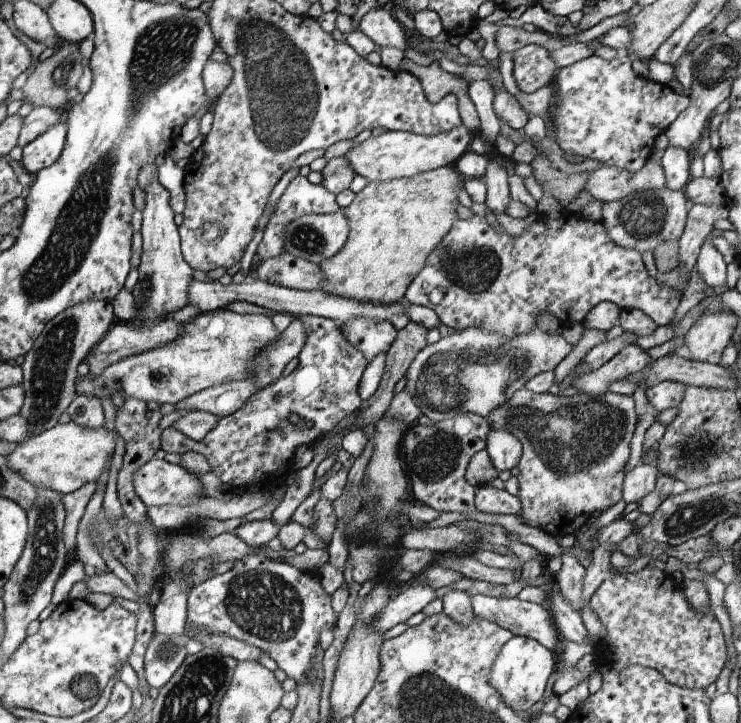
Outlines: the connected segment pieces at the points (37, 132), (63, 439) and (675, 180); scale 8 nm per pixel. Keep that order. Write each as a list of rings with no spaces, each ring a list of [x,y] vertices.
[[[48,106],[33,107],[24,117],[17,145],[24,148],[29,142],[44,134],[48,128],[56,126],[60,122],[61,113],[62,110],[52,110]]]
[[[71,420],[68,423],[56,424],[42,434],[26,440],[24,444],[17,444],[6,460],[8,468],[18,472],[26,482],[37,488],[54,490],[65,495],[100,478],[108,460],[114,454],[117,438],[116,433],[108,431],[105,426],[92,430],[78,426]]]
[[[668,146],[659,160],[664,170],[666,187],[670,190],[680,191],[685,189],[692,179],[690,175],[690,163],[692,156],[684,148]]]

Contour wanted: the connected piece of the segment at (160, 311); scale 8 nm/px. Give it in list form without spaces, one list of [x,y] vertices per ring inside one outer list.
[[[153,181],[145,189],[146,206],[141,211],[143,220],[140,234],[143,238],[143,253],[138,269],[139,277],[132,294],[138,314],[130,318],[129,323],[134,328],[152,328],[160,324],[166,316],[186,308],[190,305],[190,280],[192,267],[185,260],[184,253],[180,252],[178,229],[174,224],[174,210],[170,206],[170,191],[164,188],[160,181]]]

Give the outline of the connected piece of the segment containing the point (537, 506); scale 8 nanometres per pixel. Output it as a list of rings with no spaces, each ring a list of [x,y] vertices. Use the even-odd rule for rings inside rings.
[[[521,388],[500,408],[496,408],[492,414],[487,418],[491,428],[496,428],[496,430],[510,430],[514,436],[521,441],[524,445],[523,453],[520,462],[517,464],[520,472],[518,475],[519,480],[519,492],[518,498],[521,500],[522,514],[520,515],[524,518],[524,522],[530,526],[535,526],[552,534],[556,539],[566,534],[576,535],[580,532],[584,524],[594,516],[596,511],[606,512],[608,508],[616,505],[616,502],[622,500],[622,478],[624,478],[624,466],[628,462],[628,456],[630,456],[630,444],[632,440],[632,432],[634,432],[634,426],[636,426],[636,412],[634,412],[634,400],[630,398],[630,395],[621,395],[616,393],[606,393],[602,396],[590,396],[587,393],[580,393],[573,396],[560,396],[550,392],[548,393],[533,393],[526,388]]]

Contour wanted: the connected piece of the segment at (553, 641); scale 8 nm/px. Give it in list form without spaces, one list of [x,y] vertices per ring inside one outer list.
[[[478,594],[472,596],[471,600],[476,617],[498,624],[498,626],[513,632],[514,635],[526,636],[537,640],[546,648],[558,648],[559,641],[562,638],[558,634],[558,630],[556,630],[554,618],[552,618],[548,607],[538,603],[523,601],[518,597],[501,599]]]

